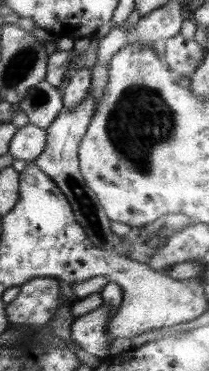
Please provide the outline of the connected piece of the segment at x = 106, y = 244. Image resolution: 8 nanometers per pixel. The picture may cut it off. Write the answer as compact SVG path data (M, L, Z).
M88 90L88 95L82 99L81 104L77 106L64 106L58 117L52 122L52 125L45 130L47 140L45 150L34 160L45 174L49 175L51 180L63 191L67 197L75 218L84 228L88 239L99 248L105 250L114 250L113 233L109 226L109 218L105 214L96 194L87 186L86 180L80 171L80 162L78 159L78 149L82 136L87 132L91 117L94 115L95 106L97 106L92 90Z

